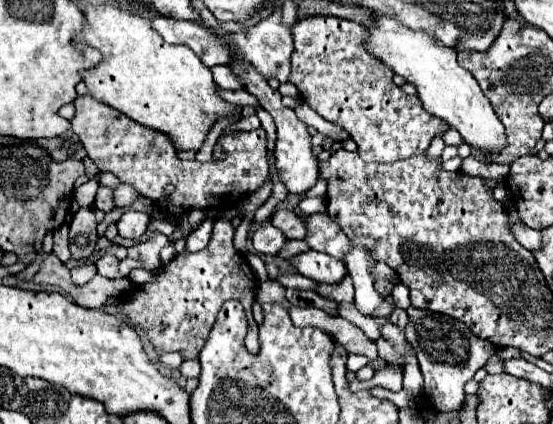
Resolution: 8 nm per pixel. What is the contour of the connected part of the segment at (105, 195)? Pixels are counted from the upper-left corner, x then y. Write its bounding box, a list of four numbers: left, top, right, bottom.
[93,186,113,212]

